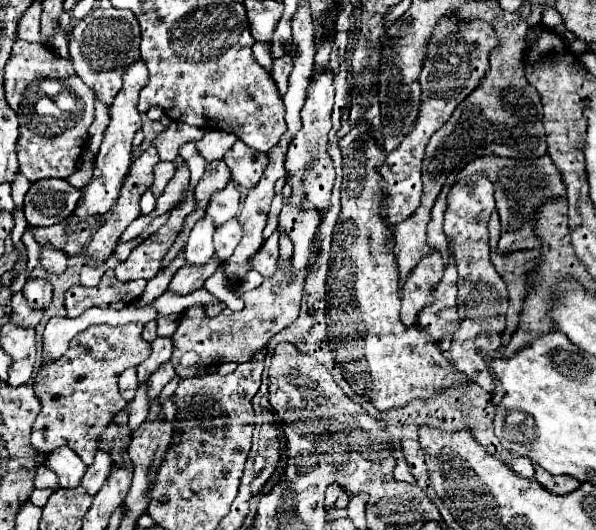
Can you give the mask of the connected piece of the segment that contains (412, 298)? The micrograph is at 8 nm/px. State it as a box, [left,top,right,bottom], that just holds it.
[400,250,444,326]

